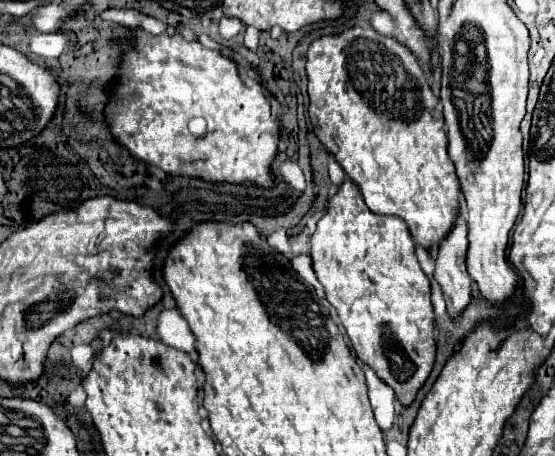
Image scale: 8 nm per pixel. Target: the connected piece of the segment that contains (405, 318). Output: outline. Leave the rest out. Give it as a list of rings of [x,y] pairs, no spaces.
[[[345,177],[335,195],[329,197],[327,211],[319,219],[317,231],[311,235],[311,259],[313,271],[319,283],[325,287],[327,301],[337,309],[357,359],[373,367],[377,375],[395,389],[399,401],[409,405],[433,369],[435,337],[429,279],[419,267],[415,243],[405,221],[395,215],[375,215],[365,205],[359,187],[349,177]]]

